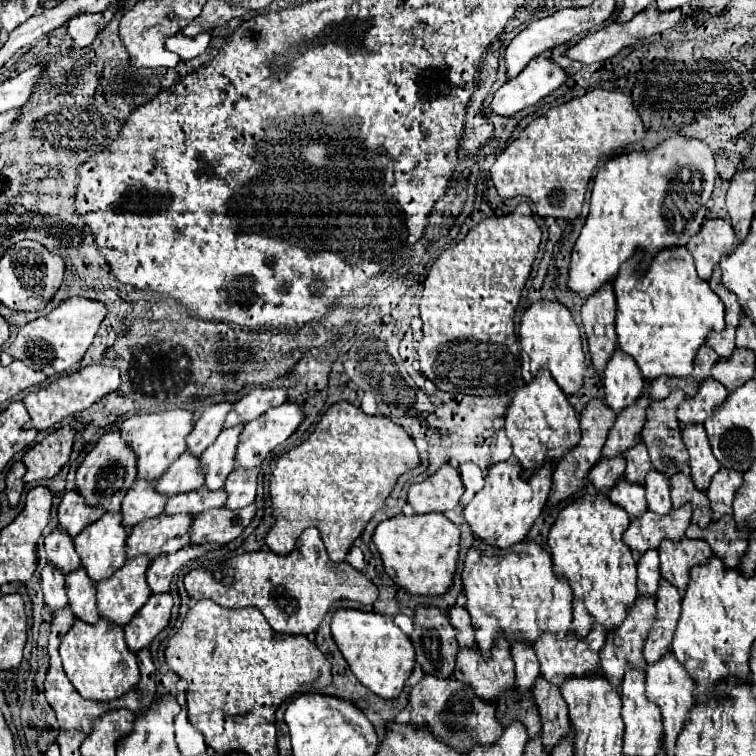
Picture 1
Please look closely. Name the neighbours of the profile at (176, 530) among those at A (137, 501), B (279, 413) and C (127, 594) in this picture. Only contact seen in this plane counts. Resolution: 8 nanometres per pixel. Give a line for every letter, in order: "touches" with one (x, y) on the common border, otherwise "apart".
A: touches (146, 519)
B: apart
C: touches (140, 555)

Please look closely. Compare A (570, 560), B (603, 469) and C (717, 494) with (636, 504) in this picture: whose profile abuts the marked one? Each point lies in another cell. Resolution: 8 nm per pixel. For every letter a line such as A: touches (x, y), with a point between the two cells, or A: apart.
A: touches (619, 506)
B: touches (614, 484)
C: apart

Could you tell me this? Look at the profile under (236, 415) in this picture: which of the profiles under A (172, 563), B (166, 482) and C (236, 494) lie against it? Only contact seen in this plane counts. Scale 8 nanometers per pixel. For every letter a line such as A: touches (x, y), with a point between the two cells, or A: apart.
A: apart
B: apart
C: apart

